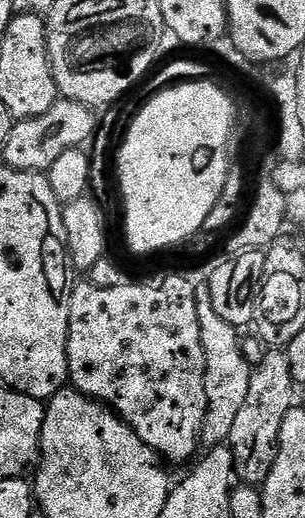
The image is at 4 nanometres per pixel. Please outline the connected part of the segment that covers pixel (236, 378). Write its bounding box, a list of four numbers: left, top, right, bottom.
[195,286,252,446]

